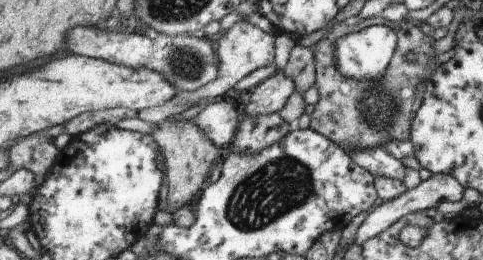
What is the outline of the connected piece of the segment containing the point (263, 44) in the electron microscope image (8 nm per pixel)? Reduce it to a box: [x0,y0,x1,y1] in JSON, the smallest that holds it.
[170,21,274,105]

